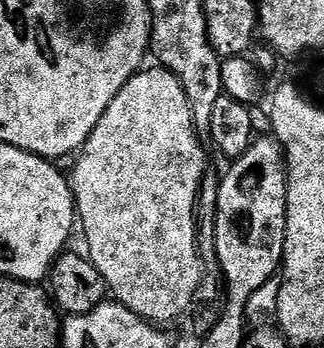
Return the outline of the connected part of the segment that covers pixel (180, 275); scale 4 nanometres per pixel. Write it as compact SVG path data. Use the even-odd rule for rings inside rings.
M161 65L137 71L126 86L110 101L106 113L98 121L98 125L90 133L90 137L82 150L75 156L76 168L70 171L72 184L72 198L76 200L76 213L79 226L84 226L84 239L88 242L86 254L91 259L98 273L108 282L111 298L121 303L126 309L138 313L138 317L147 319L153 325L168 325L171 319L176 319L192 302L196 303L200 294L202 270L199 259L199 249L196 246L196 199L199 197L200 183L209 170L208 159L204 156L204 147L200 144L202 135L196 131L195 123L191 117L190 105L187 104L186 93L180 84L179 77Z

